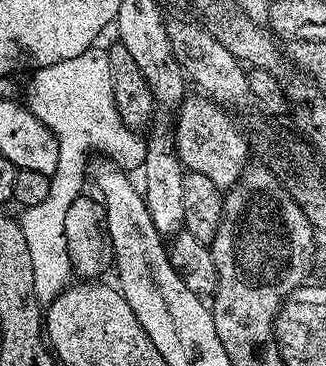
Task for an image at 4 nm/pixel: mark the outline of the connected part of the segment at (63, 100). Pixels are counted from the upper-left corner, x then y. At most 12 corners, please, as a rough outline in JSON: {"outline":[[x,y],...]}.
{"outline":[[105,49],[42,66],[25,101],[55,134],[48,200],[20,217],[32,288],[72,282],[64,216],[95,150],[141,167]]}

